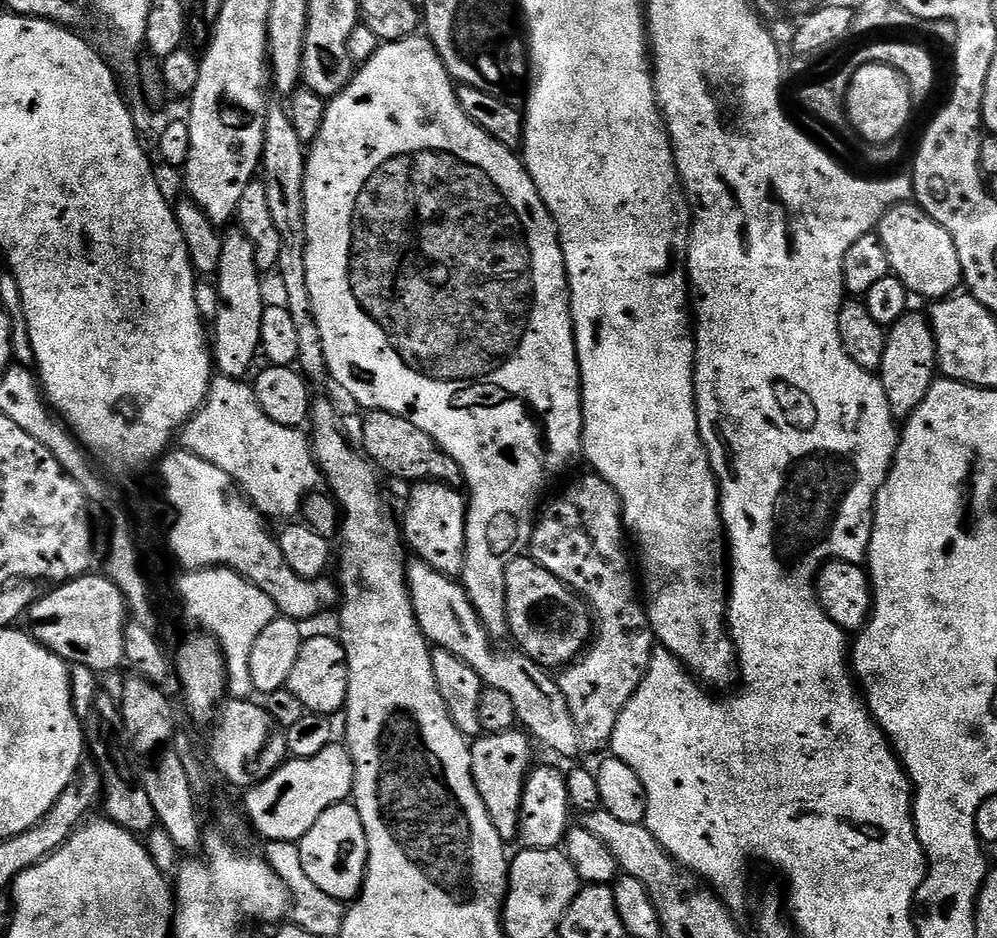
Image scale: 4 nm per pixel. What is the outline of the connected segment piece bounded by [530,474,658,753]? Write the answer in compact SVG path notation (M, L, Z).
M587 475L574 481L545 512L543 509L542 515L535 521L530 545L532 559L550 570L550 574L554 574L563 584L579 592L592 613L594 635L588 647L558 676L562 698L566 698L566 706L570 706L580 747L585 753L596 752L599 748L607 749L611 745L614 726L618 726L622 710L631 704L632 695L646 678L648 668L652 665L654 649L658 644L652 634L652 623L648 621L645 601L638 591L637 577L636 580L632 577L632 564L628 561L628 548L624 545L626 529L622 519L620 496L601 476Z

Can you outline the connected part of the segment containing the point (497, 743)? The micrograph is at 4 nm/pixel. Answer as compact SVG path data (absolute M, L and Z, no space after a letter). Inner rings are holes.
M527 731L493 732L481 735L471 741L472 777L474 786L486 806L486 814L490 814L490 822L494 822L494 830L504 841L517 839L520 831L520 807L524 794L524 782L533 767L533 741Z

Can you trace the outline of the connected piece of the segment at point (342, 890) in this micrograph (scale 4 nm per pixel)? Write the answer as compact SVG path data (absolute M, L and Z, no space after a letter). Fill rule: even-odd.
M355 803L330 806L318 818L318 822L306 830L298 847L306 878L310 878L310 882L314 882L322 894L330 894L330 898L341 902L351 902L359 896L364 888L364 876L368 872L368 843Z

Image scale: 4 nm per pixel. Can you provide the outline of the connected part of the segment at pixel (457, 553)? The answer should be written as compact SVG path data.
M416 482L411 485L408 505L404 508L402 536L413 548L419 559L425 560L434 570L453 578L459 577L464 570L464 551L466 550L466 522L468 505L465 497L460 496L451 484L439 482Z

